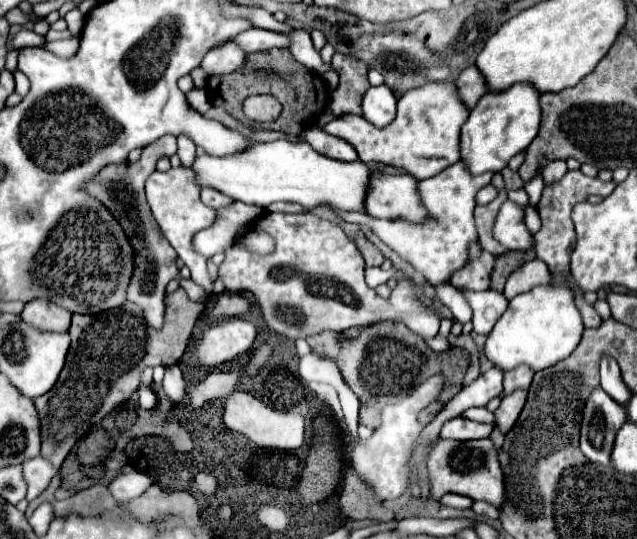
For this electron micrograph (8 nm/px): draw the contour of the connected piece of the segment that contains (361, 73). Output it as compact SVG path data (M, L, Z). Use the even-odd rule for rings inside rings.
M333 54L331 60L333 68L339 72L339 86L337 90L331 92L331 100L329 100L329 110L335 116L341 114L359 114L361 116L361 96L363 92L369 88L369 80L367 80L367 64L359 62L357 58L351 58L347 54Z

